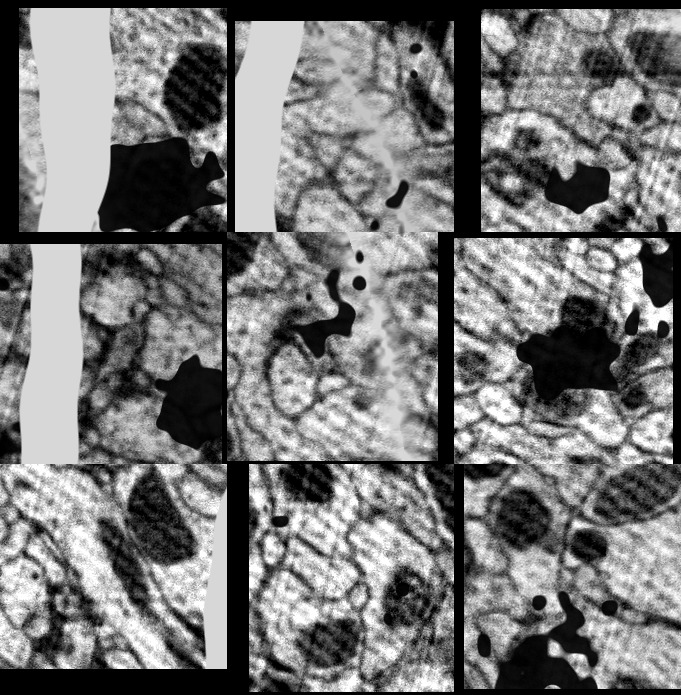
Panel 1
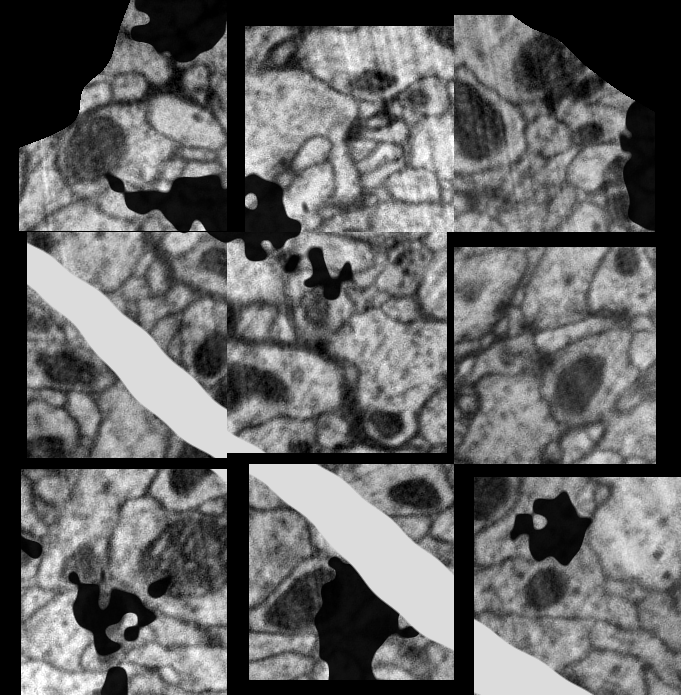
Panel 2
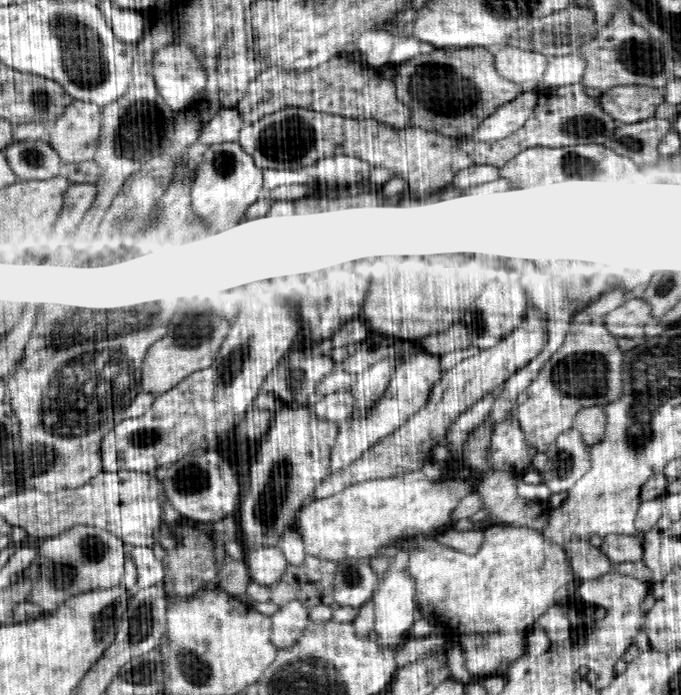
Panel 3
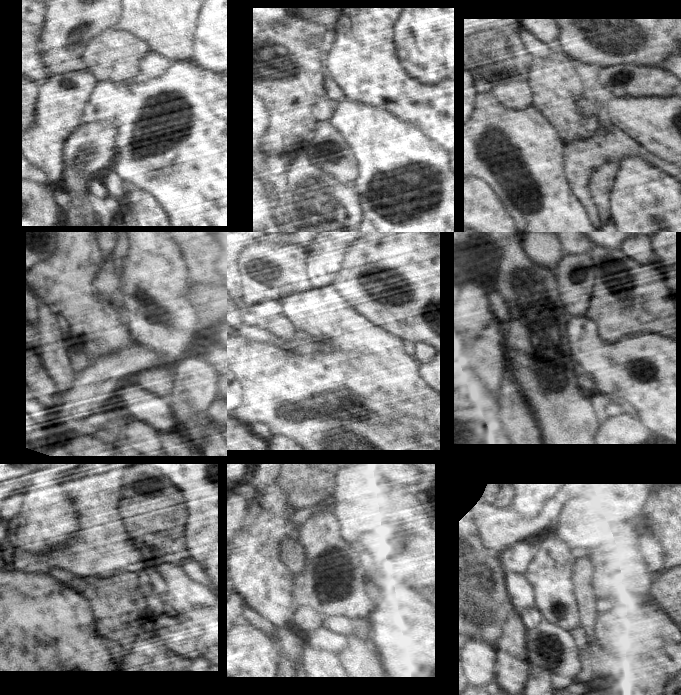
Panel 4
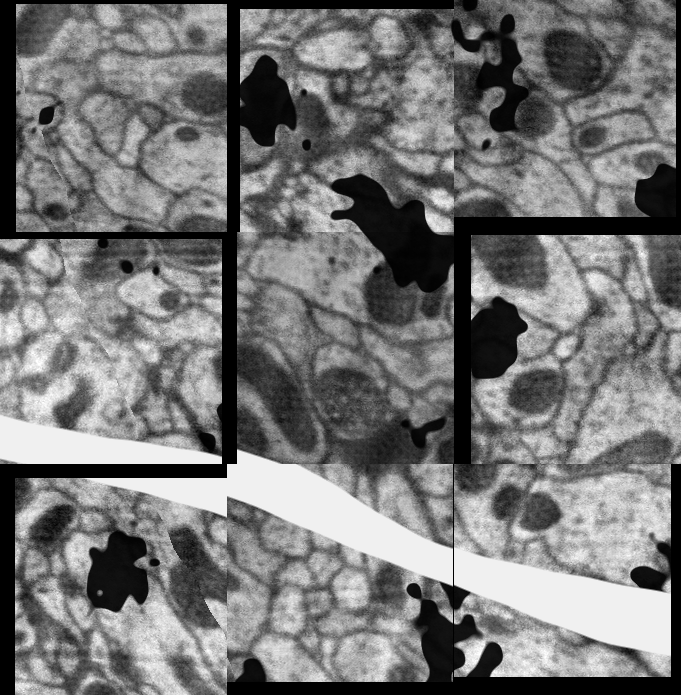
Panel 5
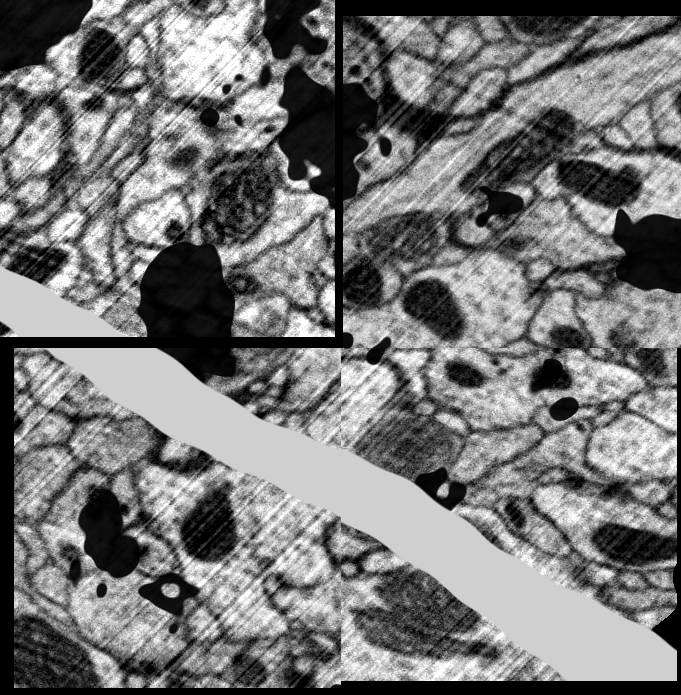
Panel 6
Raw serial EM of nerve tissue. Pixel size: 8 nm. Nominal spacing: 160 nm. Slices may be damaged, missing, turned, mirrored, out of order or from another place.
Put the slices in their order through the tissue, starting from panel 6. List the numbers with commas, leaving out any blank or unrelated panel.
6, 4, 5, 1, 2, 3

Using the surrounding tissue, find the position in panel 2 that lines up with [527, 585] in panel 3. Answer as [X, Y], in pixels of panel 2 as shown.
[299, 72]

